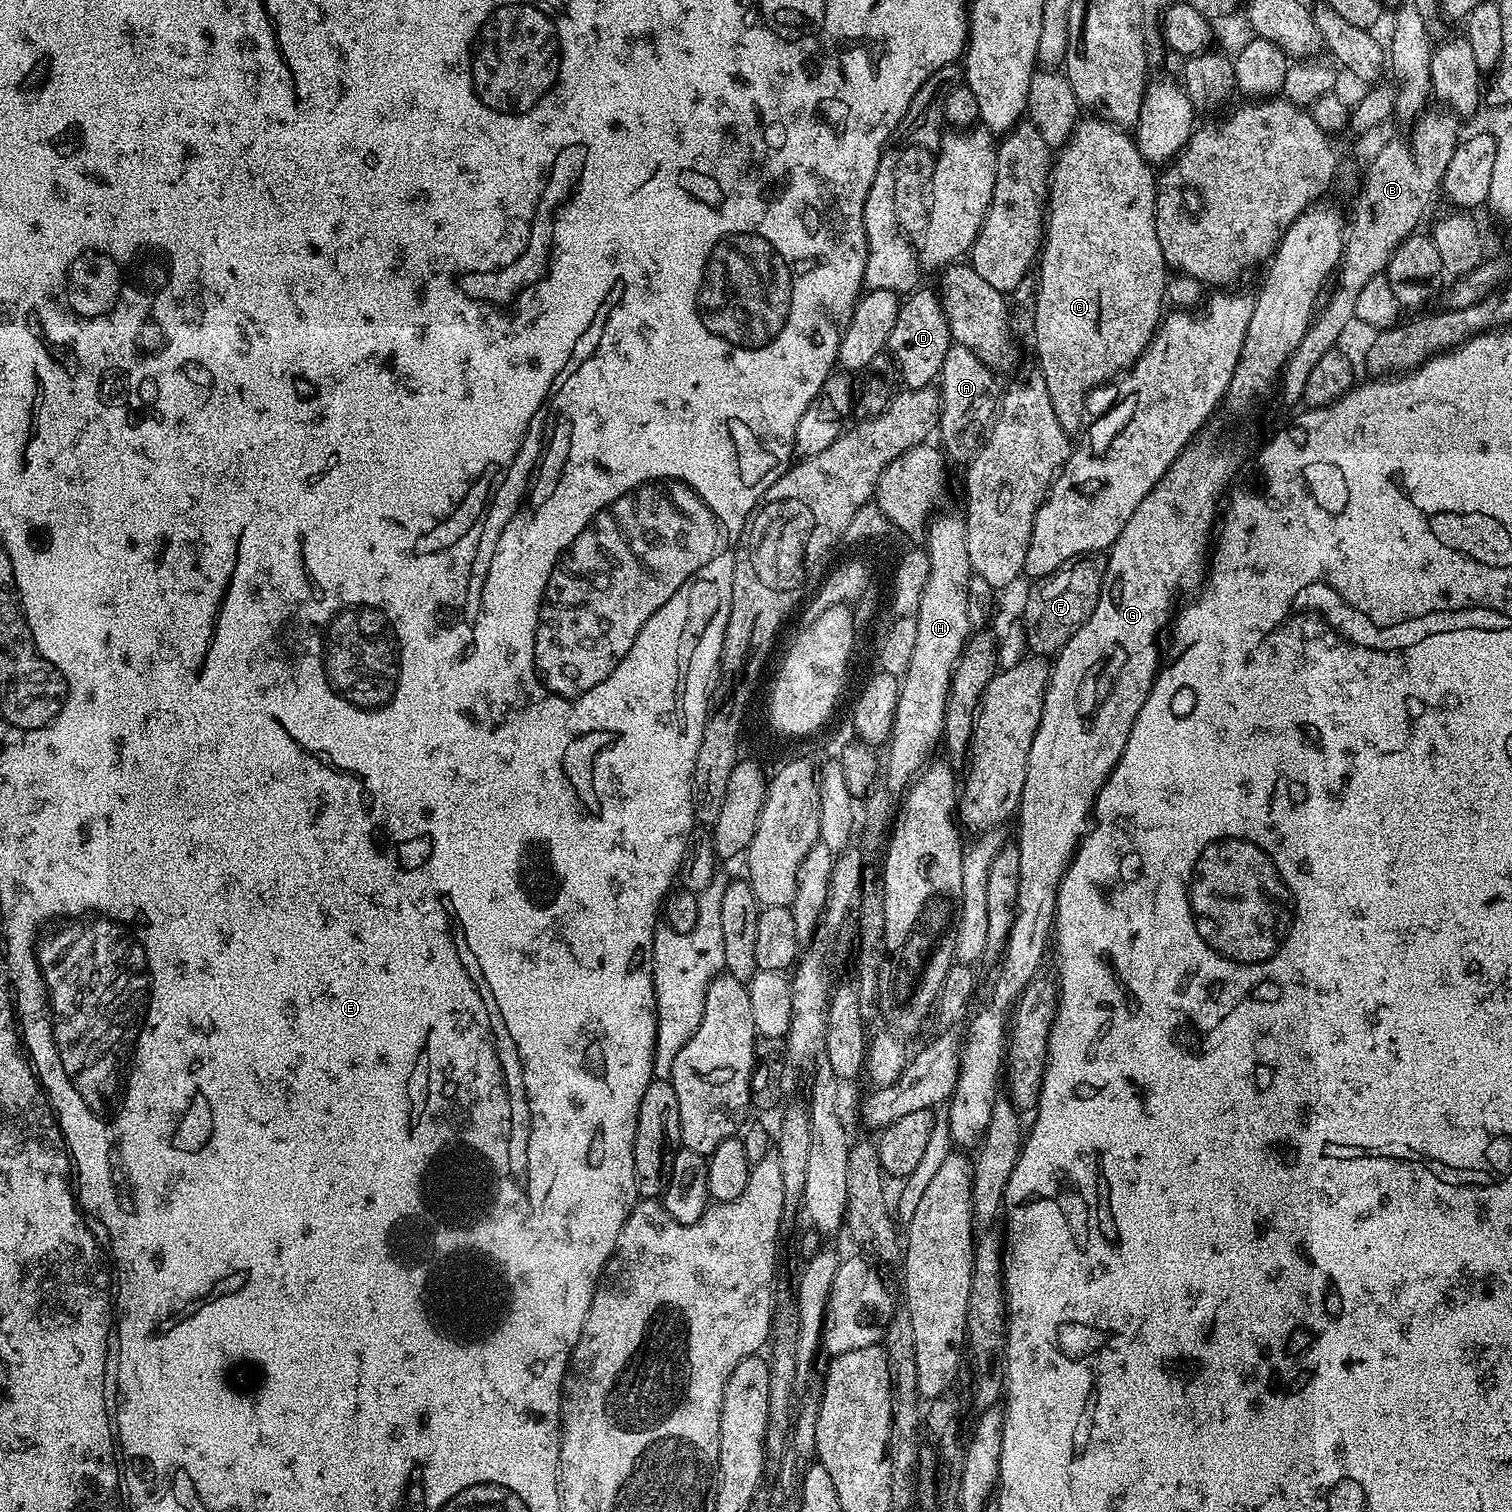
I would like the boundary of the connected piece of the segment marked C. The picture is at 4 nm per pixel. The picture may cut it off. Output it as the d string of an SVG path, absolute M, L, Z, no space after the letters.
M1084 118L1077 123L1075 130L1072 131L1072 137L1063 148L1059 149L1052 165L1048 203L1046 205L1044 242L1038 257L1038 272L1040 268L1040 274L1038 273L1035 277L1037 313L1034 317L1033 334L1036 356L1040 359L1038 370L1044 376L1046 390L1050 390L1050 403L1054 406L1054 414L1058 414L1058 422L1069 434L1076 434L1081 431L1082 425L1085 423L1084 403L1087 402L1092 388L1106 383L1111 376L1117 375L1116 377L1119 377L1121 374L1127 373L1128 369L1136 363L1136 359L1148 349L1149 342L1156 335L1157 328L1160 327L1162 313L1166 308L1165 284L1170 277L1169 269L1164 262L1162 246L1158 242L1158 230L1156 229L1156 182L1158 176L1153 165L1142 158L1135 139L1125 129L1119 128L1117 124L1112 124L1108 120L1088 119L1092 120Z

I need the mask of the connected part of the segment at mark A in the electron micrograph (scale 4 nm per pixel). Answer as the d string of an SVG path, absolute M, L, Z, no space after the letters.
M953 343L942 362L938 377L940 393L940 423L938 425L939 443L949 457L956 460L971 461L989 431L998 411L996 380L991 368L978 359L966 346Z

